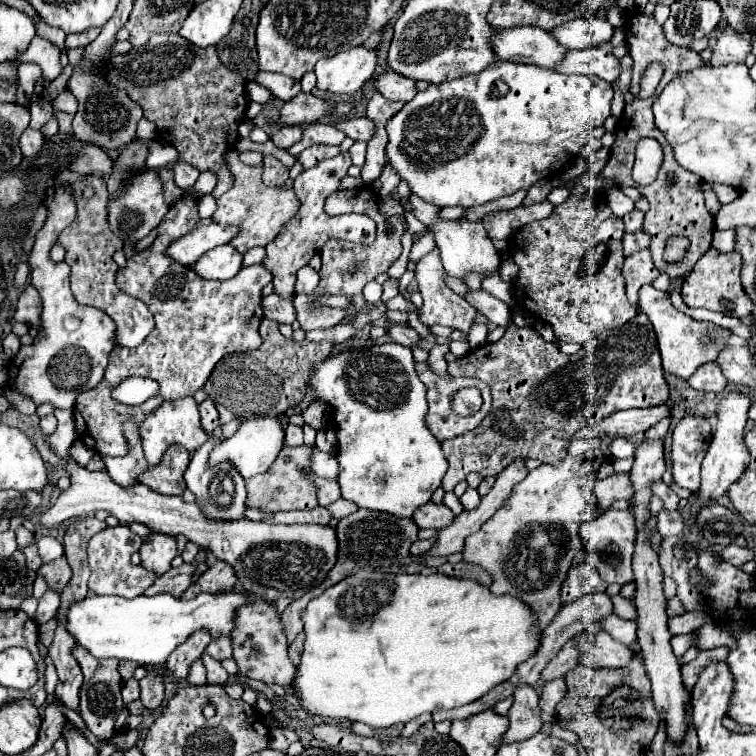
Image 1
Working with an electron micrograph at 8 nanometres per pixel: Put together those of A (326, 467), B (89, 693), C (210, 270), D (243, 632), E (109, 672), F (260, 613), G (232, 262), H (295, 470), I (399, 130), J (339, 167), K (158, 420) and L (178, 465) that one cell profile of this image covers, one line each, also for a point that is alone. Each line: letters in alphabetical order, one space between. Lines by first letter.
A
B E
C G
D F
H
I
J
K
L

